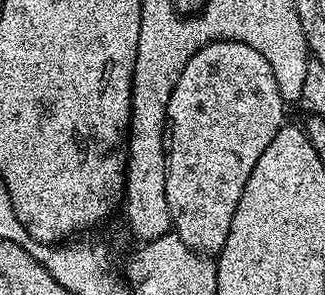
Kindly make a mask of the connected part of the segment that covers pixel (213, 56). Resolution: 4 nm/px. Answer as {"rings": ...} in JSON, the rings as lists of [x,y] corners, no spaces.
{"rings":[[[215,41],[202,47],[182,67],[168,104],[166,126],[166,207],[170,207],[171,232],[179,244],[215,258],[230,235],[230,223],[242,197],[242,187],[258,163],[258,155],[270,147],[270,139],[286,124],[286,103],[274,83],[270,63],[254,47],[237,41]]]}

